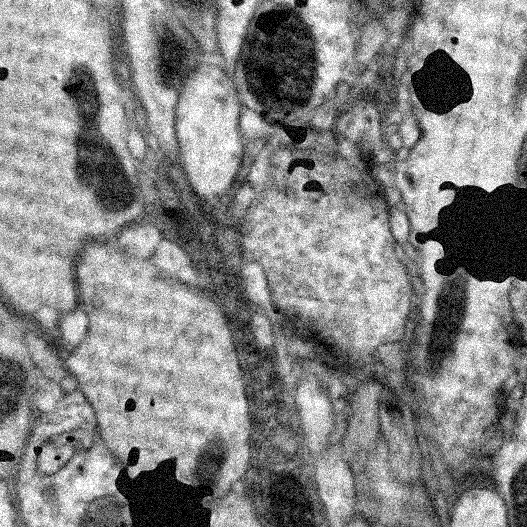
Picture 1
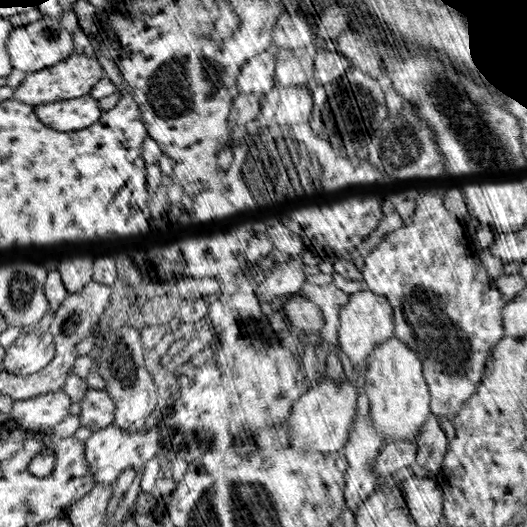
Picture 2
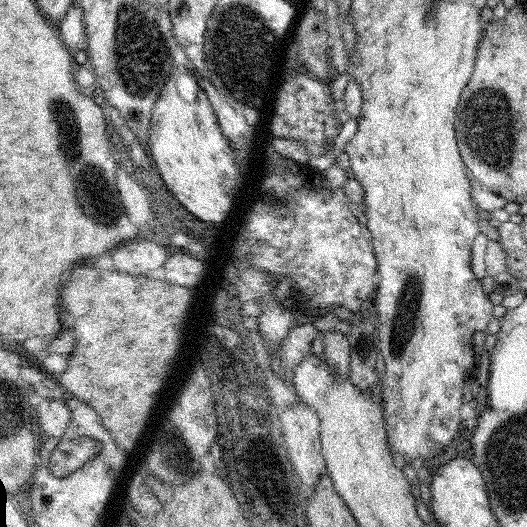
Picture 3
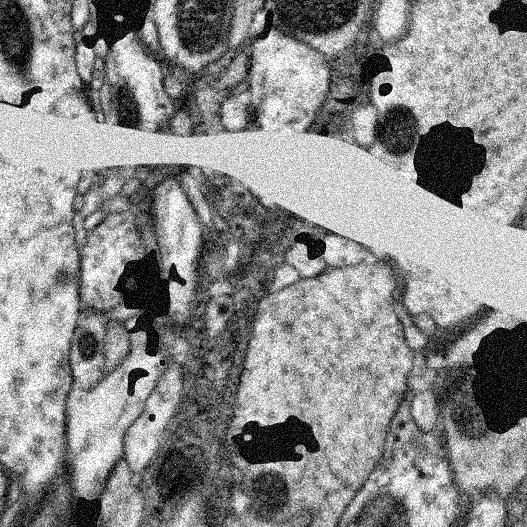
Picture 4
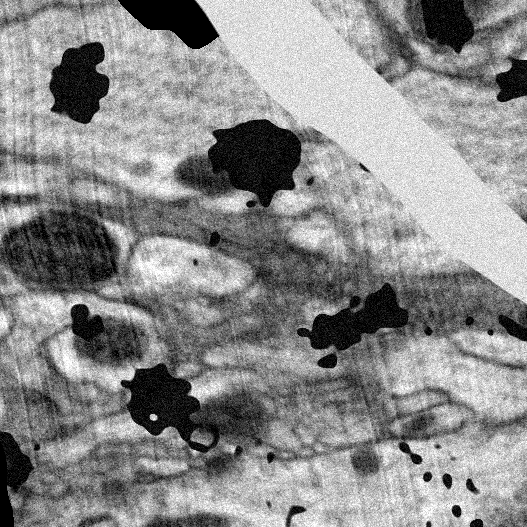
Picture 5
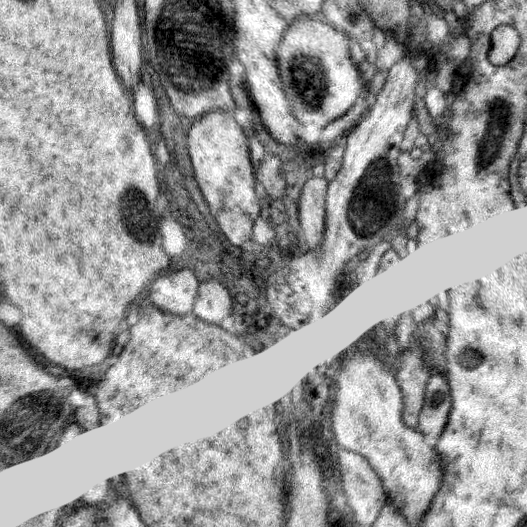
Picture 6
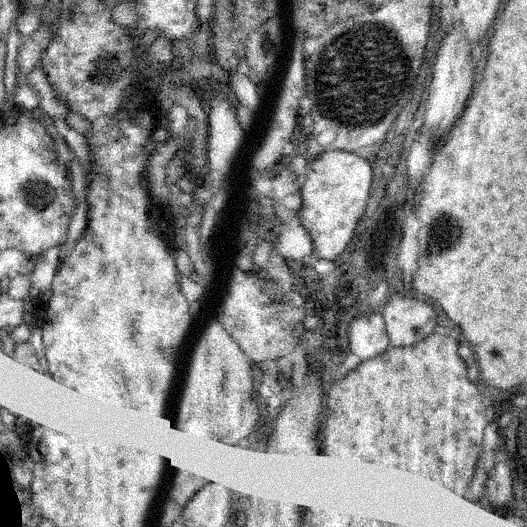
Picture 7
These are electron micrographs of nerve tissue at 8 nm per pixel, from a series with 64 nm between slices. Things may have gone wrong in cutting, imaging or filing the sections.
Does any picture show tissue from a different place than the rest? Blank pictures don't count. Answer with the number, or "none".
2

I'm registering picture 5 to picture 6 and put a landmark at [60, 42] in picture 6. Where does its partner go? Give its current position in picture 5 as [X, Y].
[33, 100]

